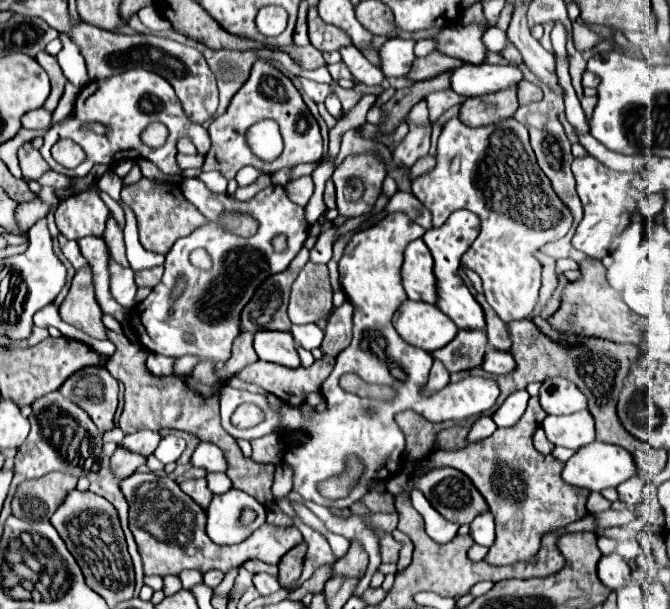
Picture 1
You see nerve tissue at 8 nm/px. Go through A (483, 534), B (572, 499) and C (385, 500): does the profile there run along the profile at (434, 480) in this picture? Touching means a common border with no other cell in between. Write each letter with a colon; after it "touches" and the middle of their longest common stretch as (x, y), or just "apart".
A: touches (477, 514)
B: touches (467, 477)
C: apart

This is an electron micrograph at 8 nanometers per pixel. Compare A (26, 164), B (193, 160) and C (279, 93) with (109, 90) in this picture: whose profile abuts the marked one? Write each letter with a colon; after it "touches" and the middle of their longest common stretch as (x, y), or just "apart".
A: touches (44, 161)
B: touches (177, 162)
C: touches (210, 141)

